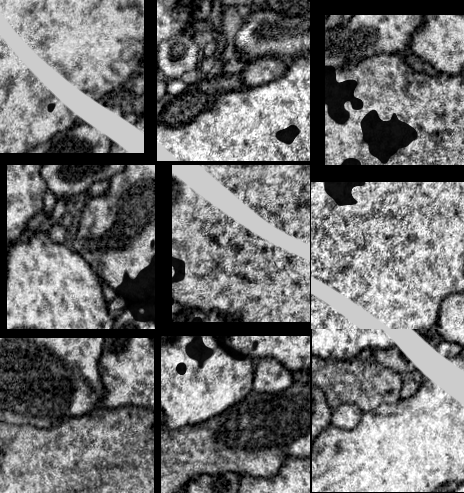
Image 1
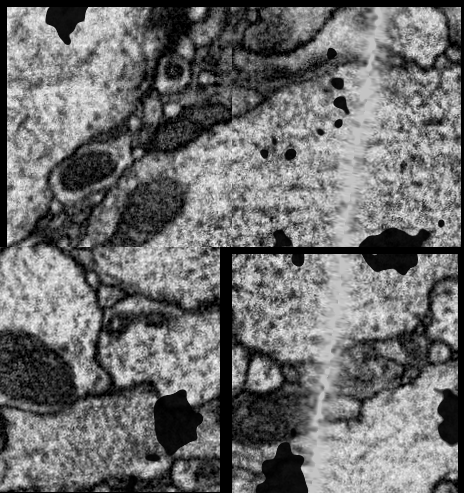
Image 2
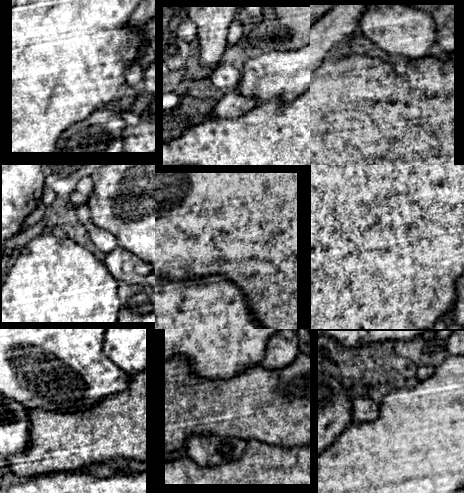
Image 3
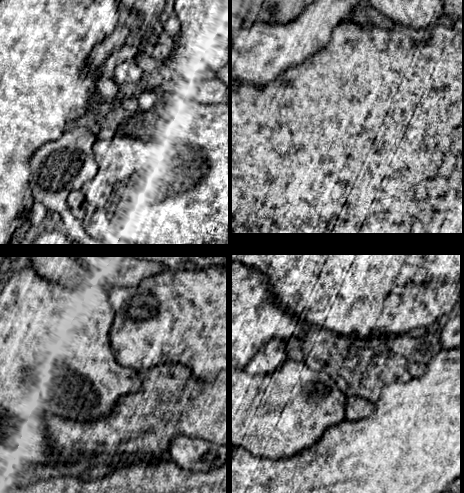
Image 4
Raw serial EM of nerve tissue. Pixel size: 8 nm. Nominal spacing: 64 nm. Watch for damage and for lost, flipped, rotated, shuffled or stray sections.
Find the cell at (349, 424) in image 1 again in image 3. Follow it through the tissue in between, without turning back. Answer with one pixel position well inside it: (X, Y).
(364, 410)

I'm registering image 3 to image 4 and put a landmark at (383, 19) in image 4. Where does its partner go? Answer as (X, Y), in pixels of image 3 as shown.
(372, 45)

